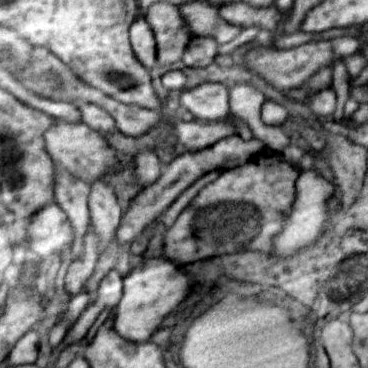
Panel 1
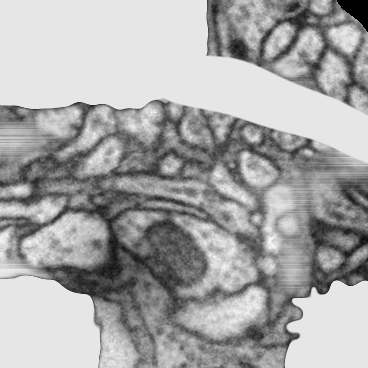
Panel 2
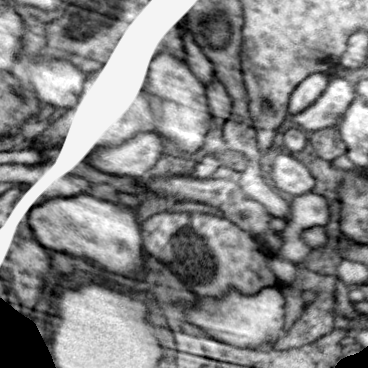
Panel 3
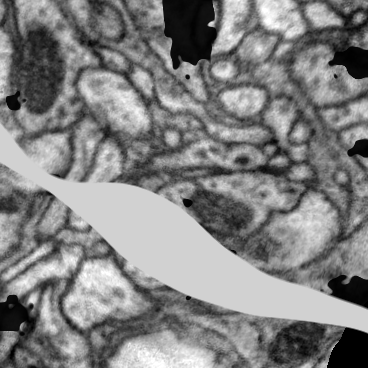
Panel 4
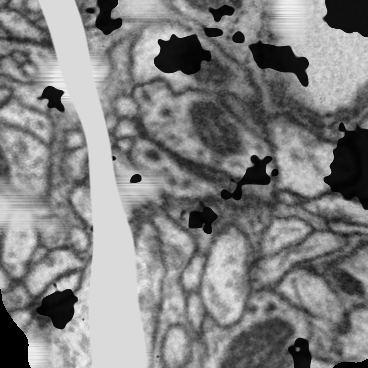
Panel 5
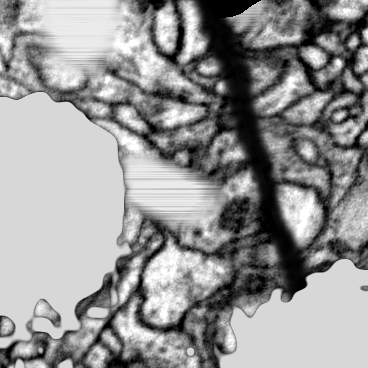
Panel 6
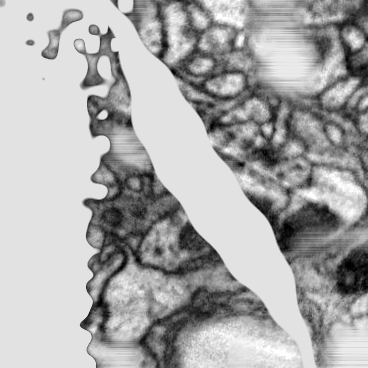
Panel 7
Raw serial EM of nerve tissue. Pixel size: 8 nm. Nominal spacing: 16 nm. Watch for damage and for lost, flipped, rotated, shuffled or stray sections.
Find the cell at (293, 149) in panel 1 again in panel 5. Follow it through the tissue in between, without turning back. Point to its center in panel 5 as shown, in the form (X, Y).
(126, 106)

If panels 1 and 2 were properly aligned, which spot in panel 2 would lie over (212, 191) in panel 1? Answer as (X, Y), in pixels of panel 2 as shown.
(191, 222)

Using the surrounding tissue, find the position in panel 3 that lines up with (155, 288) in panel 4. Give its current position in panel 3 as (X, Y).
(158, 257)

